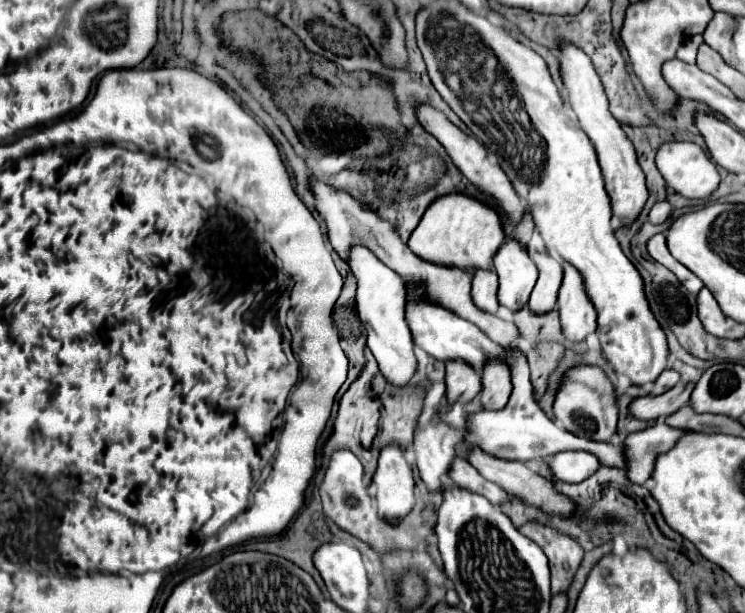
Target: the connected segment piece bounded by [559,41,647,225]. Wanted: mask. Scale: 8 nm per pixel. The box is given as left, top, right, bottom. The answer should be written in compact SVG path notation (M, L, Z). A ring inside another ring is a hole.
M559 41L559 53L561 53L559 71L561 71L561 79L565 87L565 99L567 99L567 105L573 109L581 129L589 135L591 143L595 145L599 165L603 171L603 179L605 179L605 189L611 197L613 219L617 221L617 225L629 225L631 221L637 219L637 215L641 213L647 201L645 175L637 163L633 143L621 129L619 121L609 113L607 97L605 97L603 85L595 73L591 59L577 45L571 45L571 41Z

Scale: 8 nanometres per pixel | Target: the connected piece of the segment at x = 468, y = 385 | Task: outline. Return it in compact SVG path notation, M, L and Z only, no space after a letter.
M447 361L445 367L447 367L445 375L447 401L449 403L473 401L481 391L481 375L473 367L465 365L465 361Z

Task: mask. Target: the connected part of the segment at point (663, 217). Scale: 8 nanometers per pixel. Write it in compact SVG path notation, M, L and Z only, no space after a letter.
M661 201L661 203L655 203L651 209L649 209L649 215L647 219L651 223L665 223L669 221L669 213L671 213L671 205L667 201Z

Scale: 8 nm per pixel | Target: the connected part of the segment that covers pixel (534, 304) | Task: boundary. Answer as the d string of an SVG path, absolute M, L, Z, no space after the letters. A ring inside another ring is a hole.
M535 251L535 253L531 253L531 259L539 269L539 279L537 279L537 285L531 293L529 309L533 313L541 315L541 313L551 311L555 301L557 301L557 289L561 287L563 267L559 265L559 261L549 257L547 253Z

